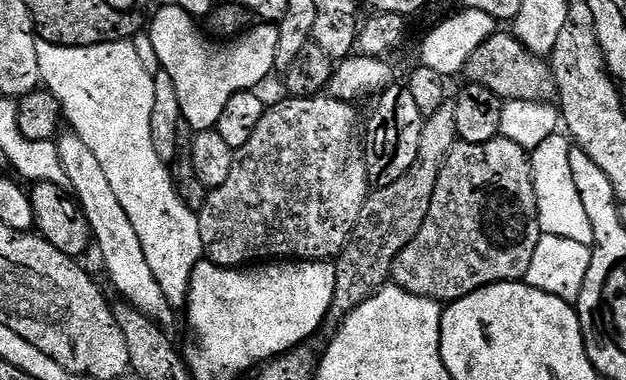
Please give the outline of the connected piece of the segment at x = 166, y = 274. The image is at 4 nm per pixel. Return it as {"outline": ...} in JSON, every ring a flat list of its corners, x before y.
{"outline":[[141,34,134,43,131,40,119,40,85,48,67,48,48,40,40,40,37,52,43,87,60,100,63,119,72,123,71,131,82,138,82,142,90,146,94,158,102,162,106,179,110,181,118,202,122,202,122,210,126,210,135,232,138,233,138,242,142,242,146,262,150,262,150,270,154,270,154,278,158,278,158,284,162,286,162,294,169,304,183,305,188,298,190,278,196,264,204,256,204,247,199,215,184,205,184,200,176,193,176,184,168,173,169,165,158,158,158,150,154,150,150,128,154,114,154,76,151,71,148,73,148,68,144,65,156,64,151,35]]}

